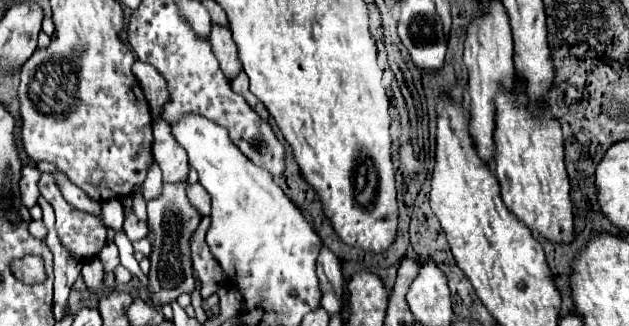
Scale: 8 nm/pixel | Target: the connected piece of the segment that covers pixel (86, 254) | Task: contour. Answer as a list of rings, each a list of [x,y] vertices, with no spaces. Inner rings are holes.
[[[41,174],[41,180],[39,180],[39,192],[41,196],[53,206],[55,210],[55,216],[57,216],[57,236],[63,244],[63,248],[67,248],[71,252],[71,258],[75,258],[77,262],[89,262],[93,260],[105,246],[105,238],[107,238],[107,228],[103,224],[101,218],[89,214],[89,212],[83,212],[83,210],[77,210],[73,208],[59,192],[55,180],[53,180],[53,174]]]

